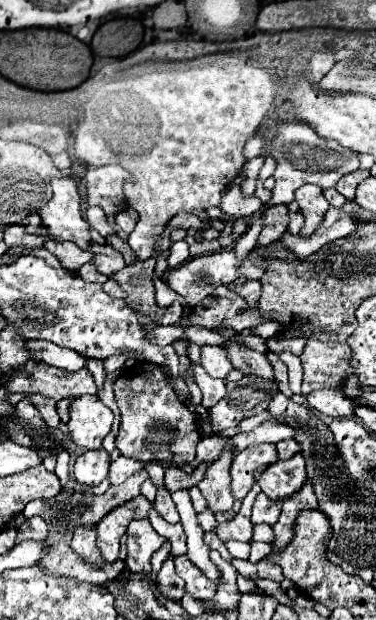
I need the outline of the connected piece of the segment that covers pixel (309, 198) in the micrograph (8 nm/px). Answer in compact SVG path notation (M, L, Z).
M302 185L300 189L296 189L296 201L298 201L300 209L304 211L305 219L299 235L308 238L314 233L314 229L318 227L320 219L324 217L324 213L328 211L330 205L328 205L322 189L316 185Z

